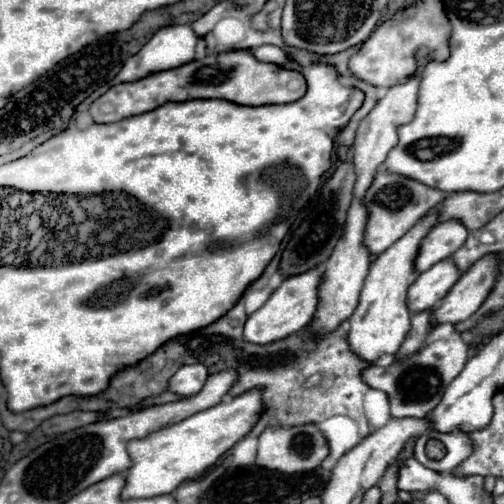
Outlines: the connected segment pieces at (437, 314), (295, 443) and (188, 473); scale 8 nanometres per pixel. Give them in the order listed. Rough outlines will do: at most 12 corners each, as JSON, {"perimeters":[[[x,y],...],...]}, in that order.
{"perimeters":[[[484,256],[460,276],[430,322],[470,318],[496,280],[496,258]],[[316,424],[268,426],[256,464],[278,472],[318,468],[330,448]],[[260,392],[130,440],[120,498],[170,494],[244,438]]]}

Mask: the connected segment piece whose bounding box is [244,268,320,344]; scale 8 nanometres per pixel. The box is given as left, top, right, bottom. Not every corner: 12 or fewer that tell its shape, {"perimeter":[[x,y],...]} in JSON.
{"perimeter":[[320,268],[284,280],[248,316],[244,340],[270,344],[316,312]]}

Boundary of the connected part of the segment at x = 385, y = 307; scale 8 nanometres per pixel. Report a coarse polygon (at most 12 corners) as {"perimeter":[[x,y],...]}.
{"perimeter":[[430,212],[370,264],[350,316],[350,350],[368,364],[396,354]]}

